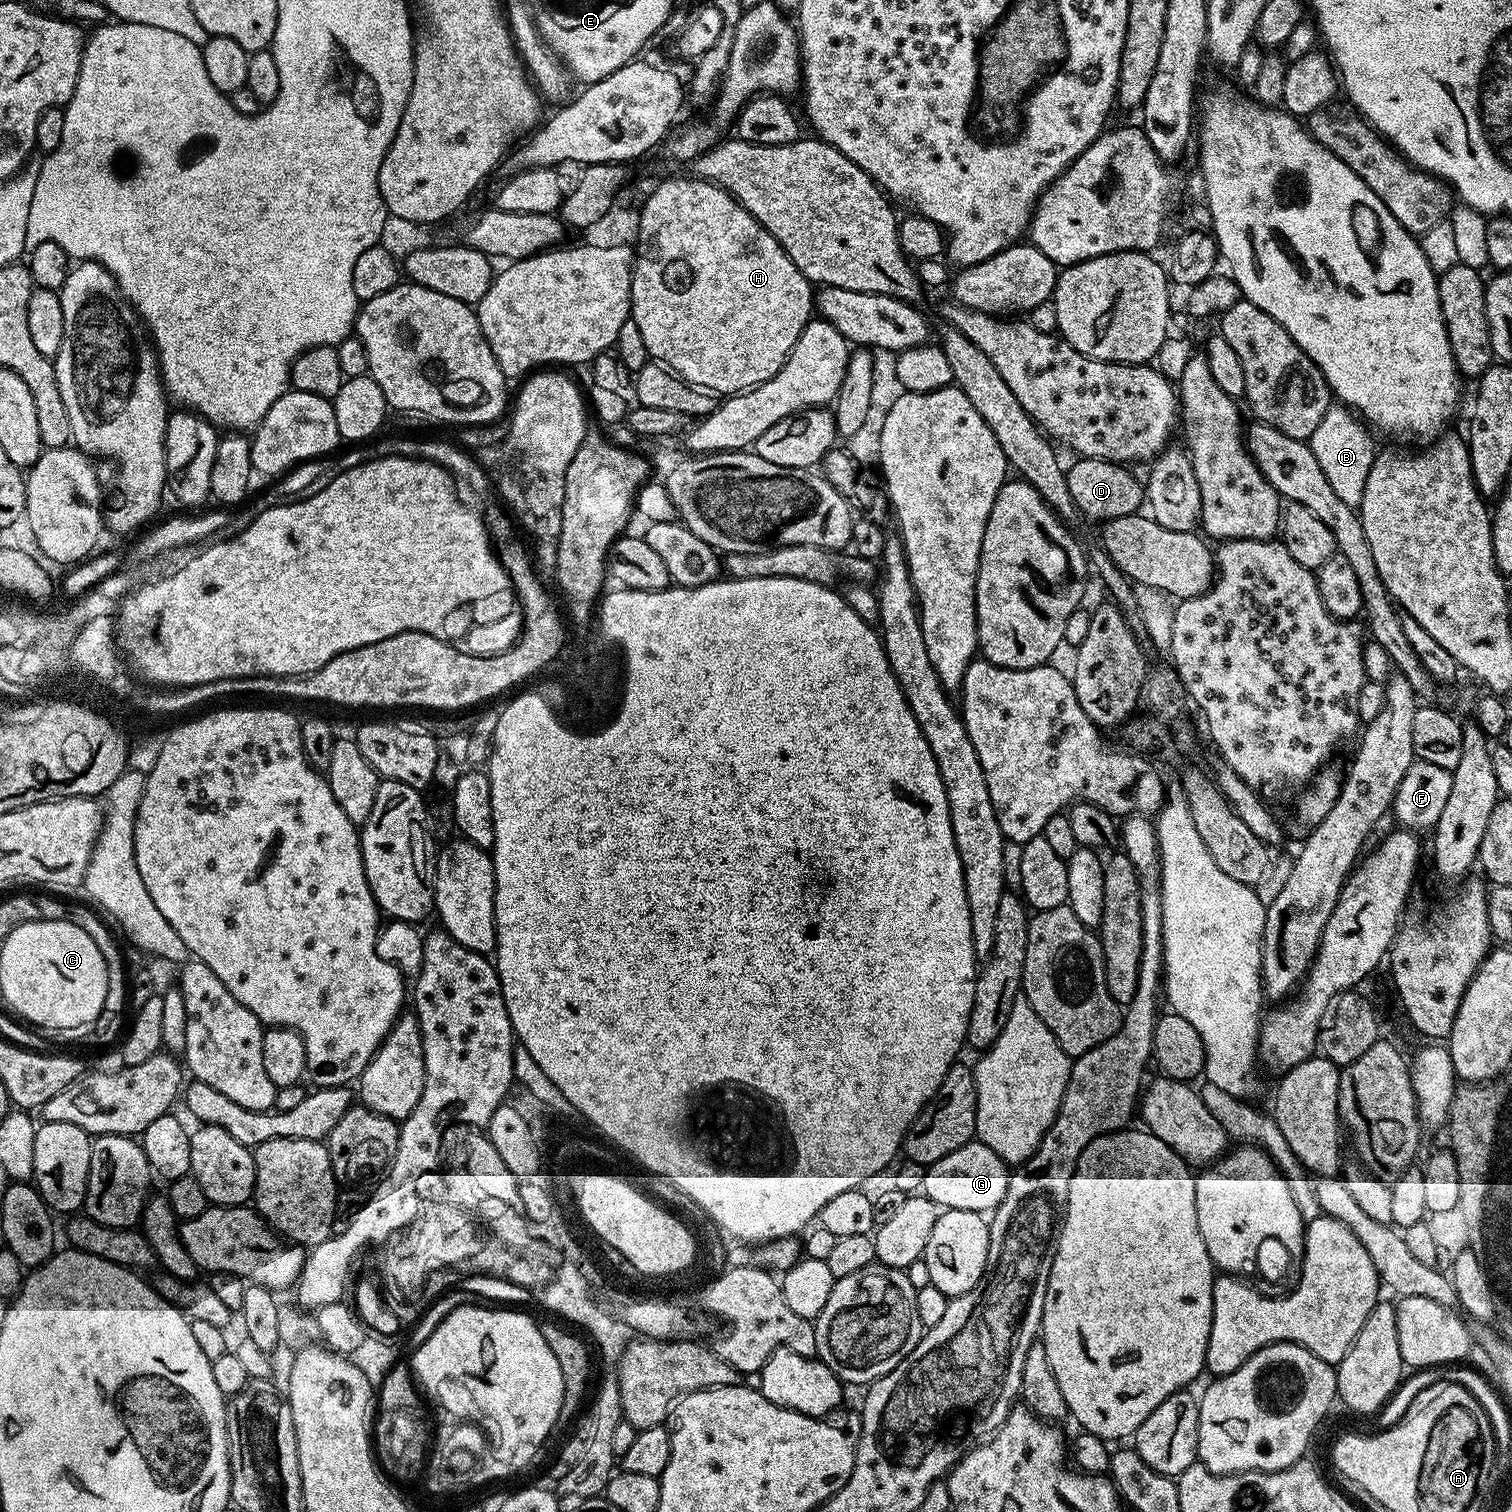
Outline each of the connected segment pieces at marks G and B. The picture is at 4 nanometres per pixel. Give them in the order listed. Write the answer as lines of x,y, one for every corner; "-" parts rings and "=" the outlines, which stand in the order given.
977,1140
959,1147
953,1153
925,1169
922,1180
923,1195
930,1197
941,1209
966,1209
986,1214
1001,1204
1009,1184
1010,1170
1004,1160
990,1147
=
1336,402
1328,407
1310,441
1314,458
1318,458
1322,474
1330,478
1334,494
1338,494
1342,502
1348,503
1355,510
1359,509
1362,494
1366,490
1366,474
1370,474
1370,466
1378,455
1377,449
1372,449
1372,440
1367,431
1369,432
1369,429
1345,405

